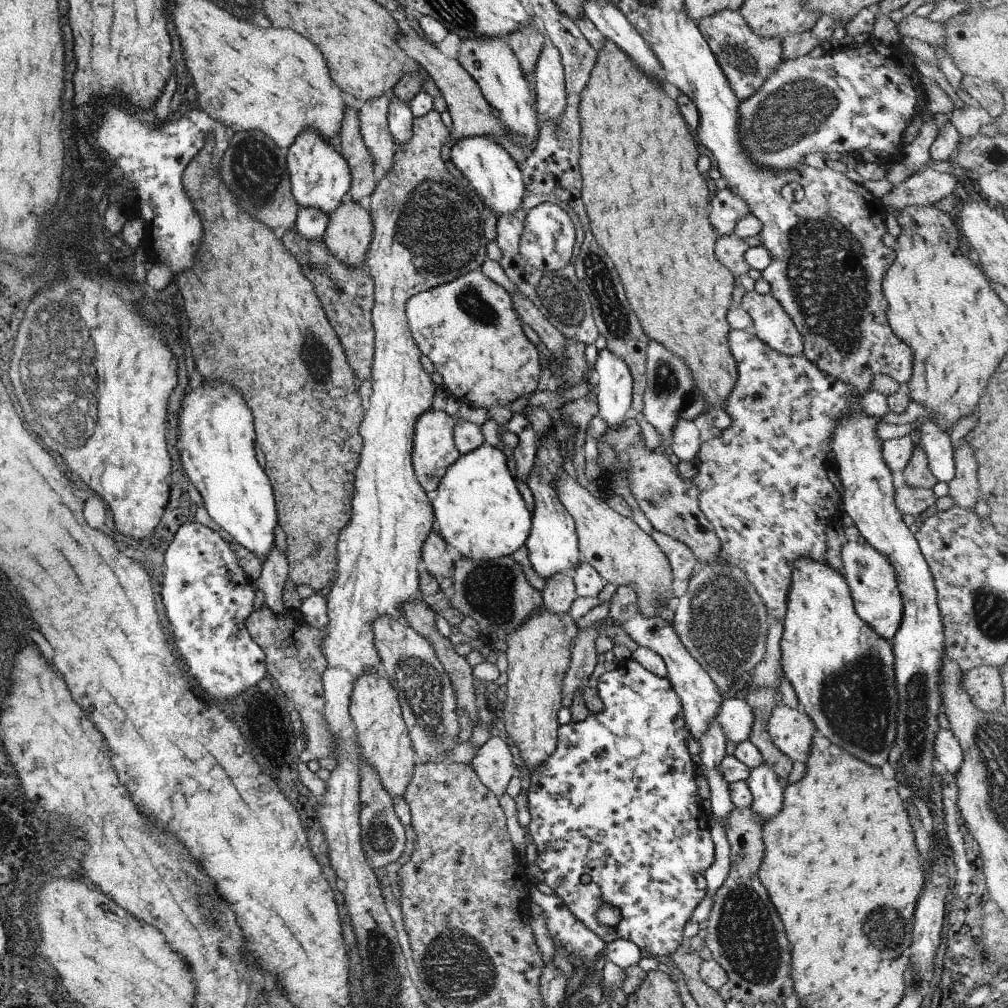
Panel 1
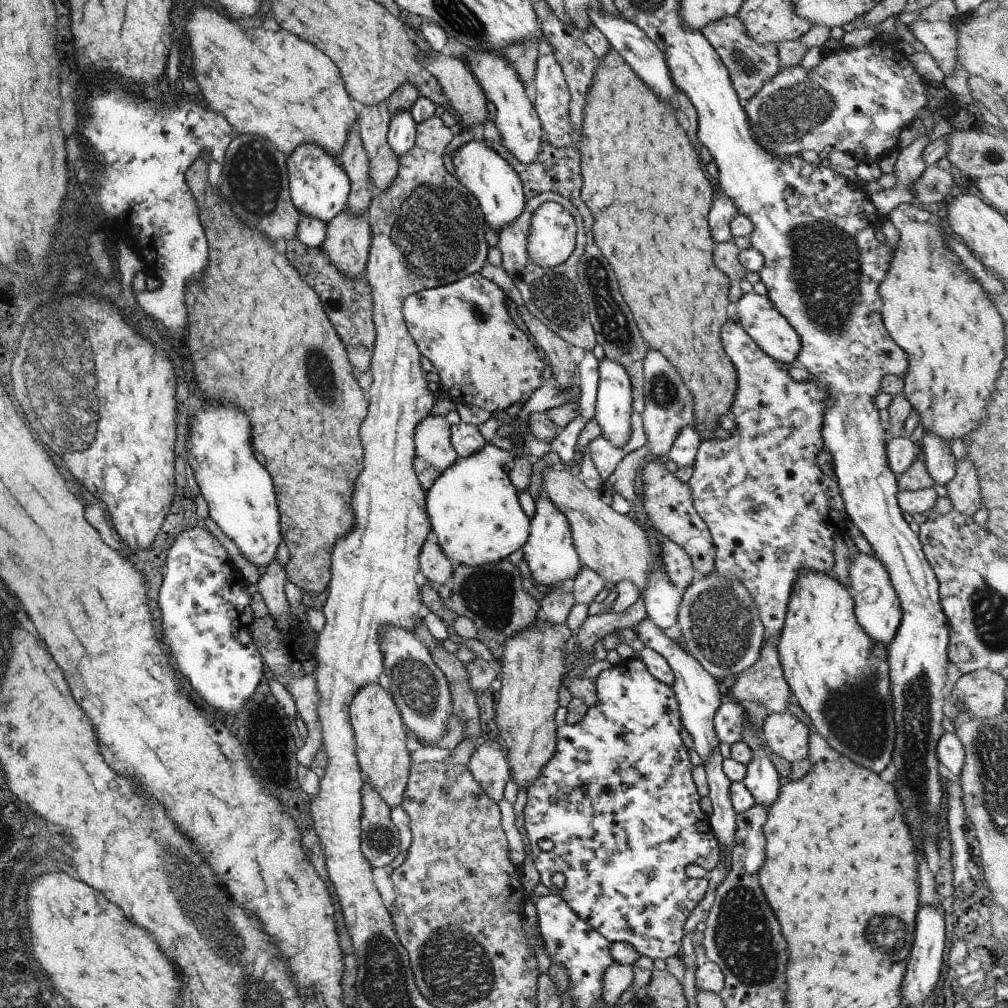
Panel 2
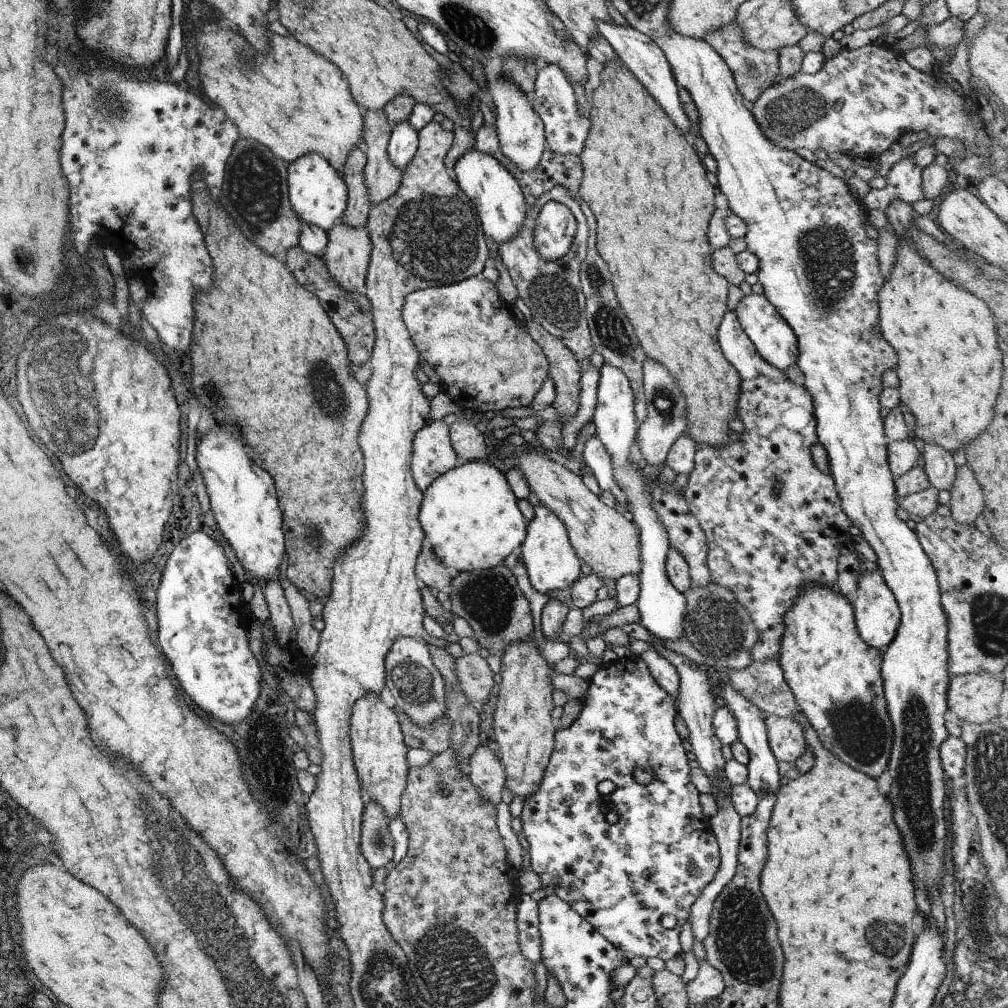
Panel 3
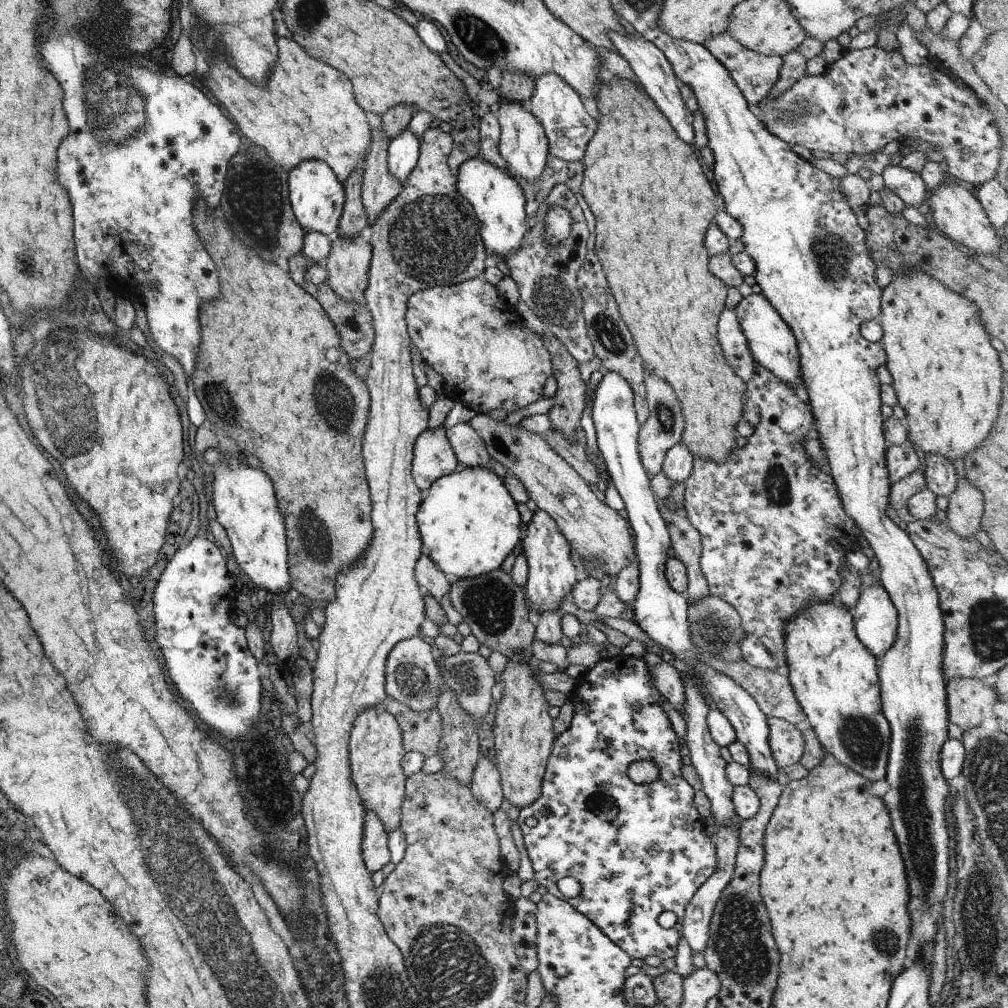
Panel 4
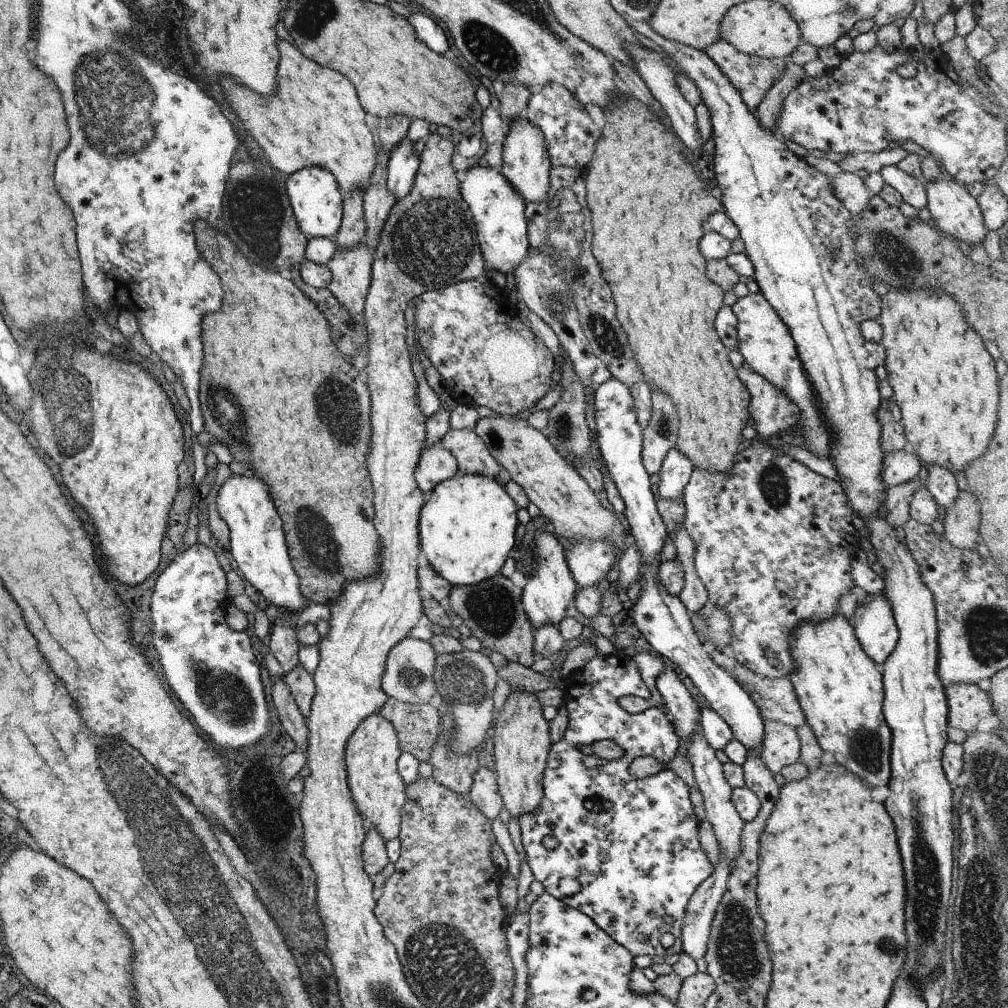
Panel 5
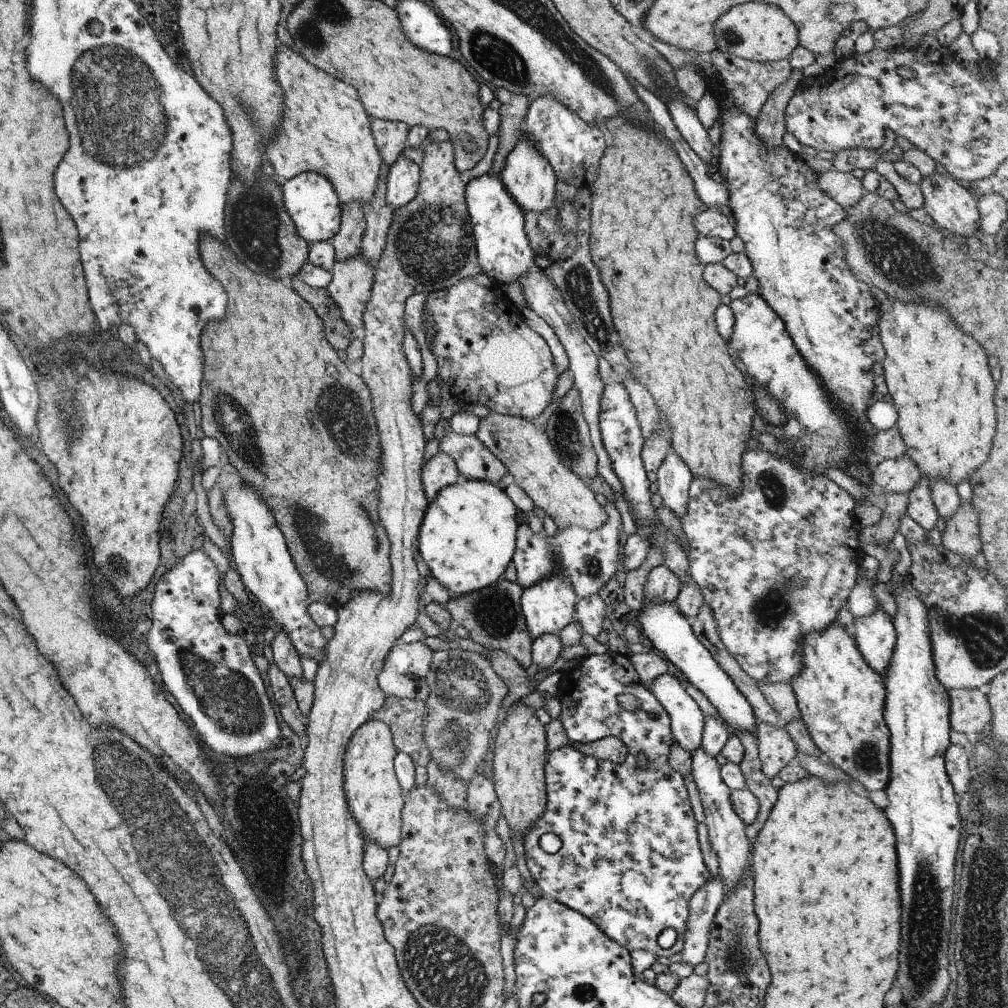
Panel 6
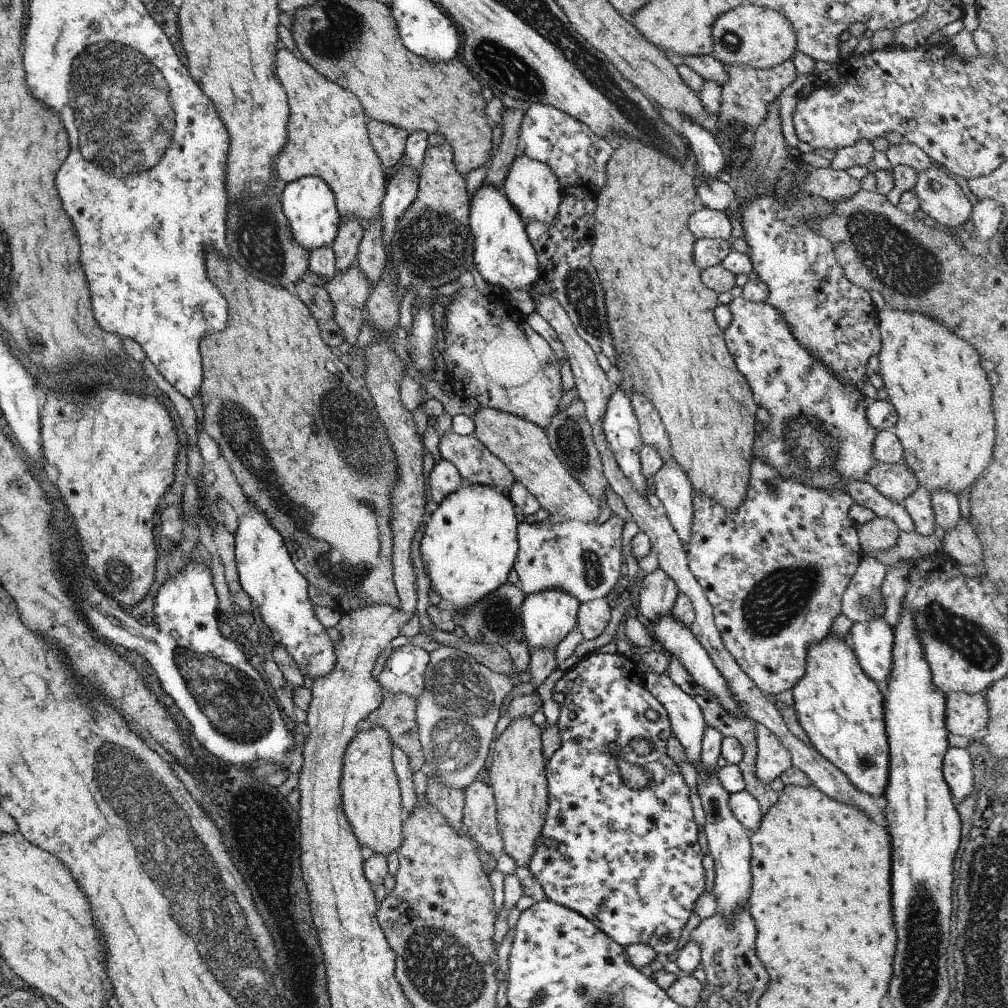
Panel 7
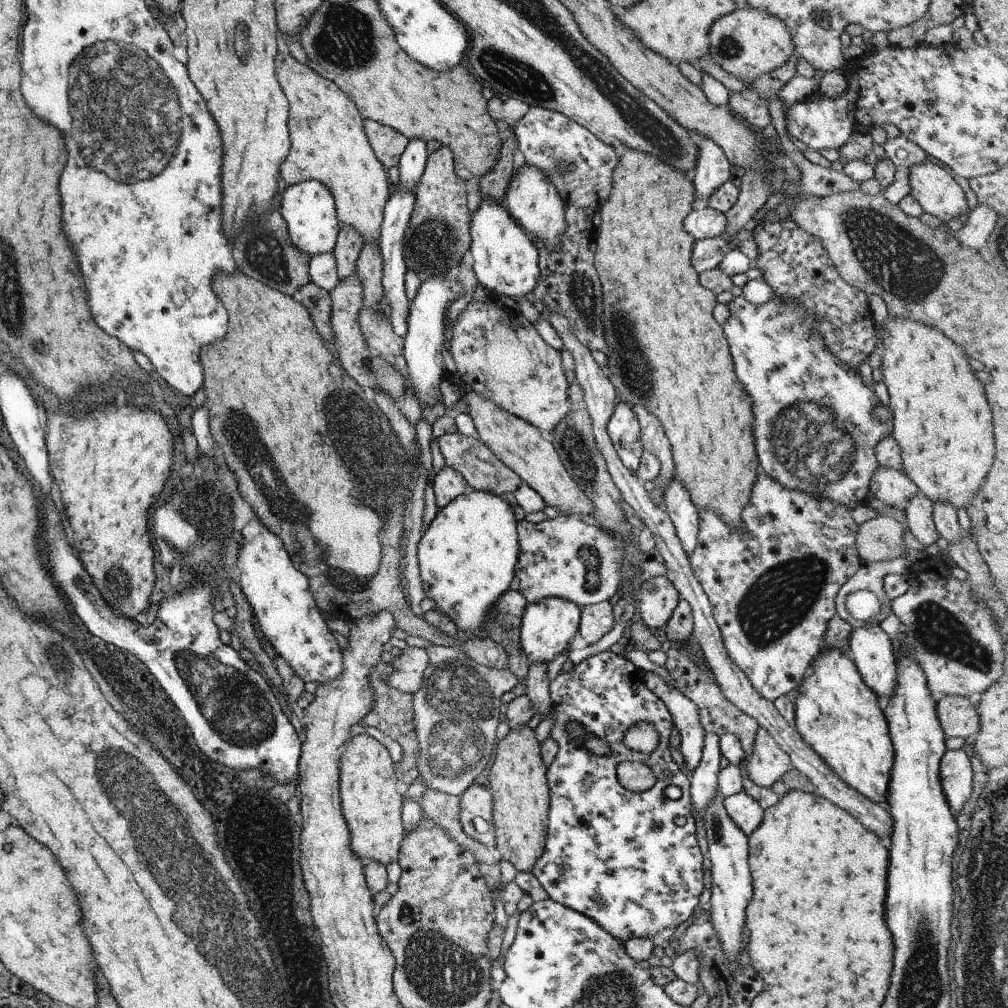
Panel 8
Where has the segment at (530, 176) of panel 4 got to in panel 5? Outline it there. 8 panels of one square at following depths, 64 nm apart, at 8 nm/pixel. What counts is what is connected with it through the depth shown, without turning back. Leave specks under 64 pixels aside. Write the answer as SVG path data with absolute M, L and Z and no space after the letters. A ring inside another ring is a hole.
M523 115L511 119L506 133L502 133L499 156L501 164L498 171L507 179L514 191L521 195L524 204L541 202L548 189L548 170L551 164L545 139L537 126Z

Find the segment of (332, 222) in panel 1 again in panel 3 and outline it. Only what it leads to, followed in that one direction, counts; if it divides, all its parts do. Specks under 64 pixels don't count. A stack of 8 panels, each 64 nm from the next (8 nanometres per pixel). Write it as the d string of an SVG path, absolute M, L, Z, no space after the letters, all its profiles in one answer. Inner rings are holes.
M339 219L326 231L326 245L321 256L325 264L325 272L328 272L343 290L350 293L353 291L363 293L364 278L369 262L370 250L371 241L365 226L347 226Z

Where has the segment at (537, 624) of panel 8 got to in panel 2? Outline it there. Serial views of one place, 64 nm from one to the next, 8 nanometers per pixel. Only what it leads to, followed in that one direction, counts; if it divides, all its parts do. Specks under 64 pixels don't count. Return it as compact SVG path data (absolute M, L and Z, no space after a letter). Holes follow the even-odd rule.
M540 492L534 500L534 513L530 518L528 537L522 551L533 580L545 587L551 588L561 582L570 583L581 568L572 543L569 523L565 515L543 495L543 492Z

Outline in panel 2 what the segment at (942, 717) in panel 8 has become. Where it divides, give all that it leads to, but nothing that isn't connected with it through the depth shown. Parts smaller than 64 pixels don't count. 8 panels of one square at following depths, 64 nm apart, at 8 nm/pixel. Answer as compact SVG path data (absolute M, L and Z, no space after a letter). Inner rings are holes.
M977 669L963 673L951 690L953 705L963 705L977 718L993 718L1004 708L1006 680L989 669Z

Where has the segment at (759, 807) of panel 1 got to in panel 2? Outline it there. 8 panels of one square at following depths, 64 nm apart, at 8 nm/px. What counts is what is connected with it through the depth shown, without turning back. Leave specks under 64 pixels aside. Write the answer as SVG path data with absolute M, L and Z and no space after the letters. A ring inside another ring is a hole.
M746 716L746 722L744 723L744 730L742 731L742 740L751 749L752 757L749 764L746 766L745 776L742 778L742 783L745 788L751 793L755 805L762 805L767 809L776 801L779 796L779 775L774 769L773 763L766 756L767 750L765 750L765 744L761 740L761 733L757 735L753 727L748 722Z

